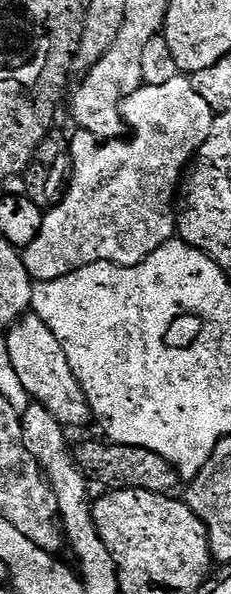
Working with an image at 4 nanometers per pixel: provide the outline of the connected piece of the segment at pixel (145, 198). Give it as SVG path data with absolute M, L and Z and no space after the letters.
M181 75L158 87L141 85L132 97L127 97L124 101L122 116L130 126L131 133L133 129L132 138L130 133L127 139L101 143L97 137L83 131L71 134L70 184L61 201L45 212L37 238L22 249L24 266L33 282L62 279L99 261L109 261L115 265L137 265L154 251L158 251L158 247L173 240L178 229L178 213L174 208L178 186L190 162L210 135L214 120L210 103L206 103L206 99L202 99L202 95L194 91L187 76Z

